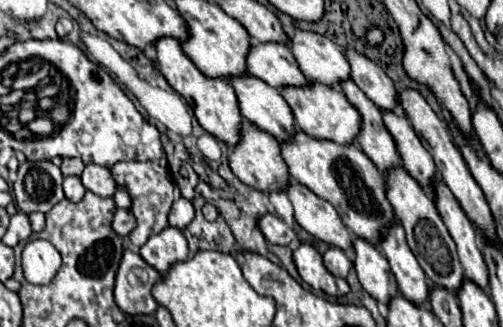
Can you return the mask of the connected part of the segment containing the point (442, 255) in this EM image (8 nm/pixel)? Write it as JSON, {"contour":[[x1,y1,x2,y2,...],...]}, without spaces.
{"contour":[[402,167,390,171,386,175,386,183,388,183,388,201,392,203,394,213,406,231,408,247,412,249,414,257,418,259,426,277,432,281,434,287,442,287,442,289,456,293,464,281,464,273,462,273,462,265,458,261,456,245,454,245,446,225,444,225,434,201,424,193,424,189]]}

